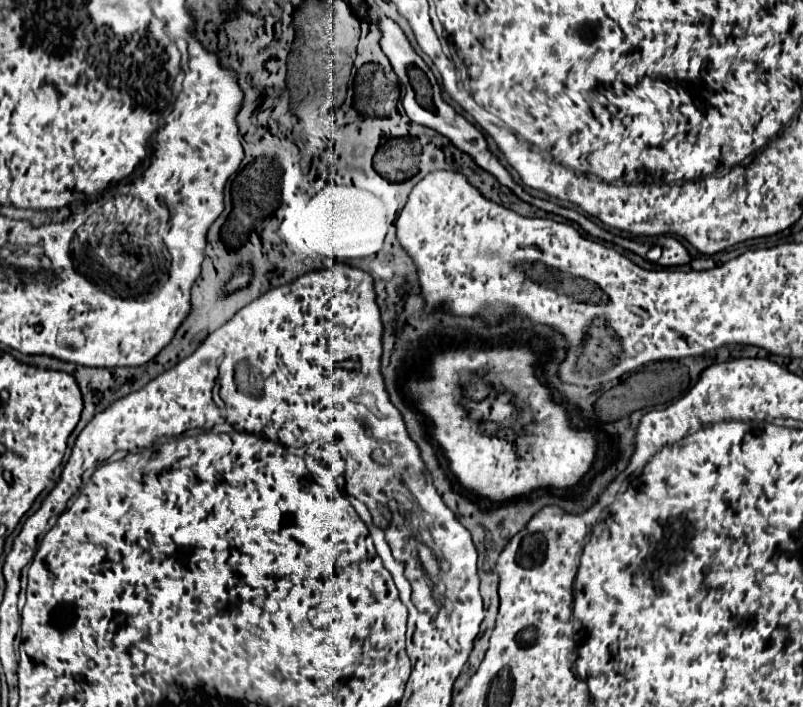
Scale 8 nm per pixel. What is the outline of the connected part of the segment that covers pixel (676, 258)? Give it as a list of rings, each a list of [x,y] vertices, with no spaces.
[[[671,235],[659,237],[659,245],[663,247],[663,255],[659,259],[659,265],[663,265],[663,267],[679,267],[679,265],[687,265],[691,261],[687,249],[675,237],[671,237]]]

